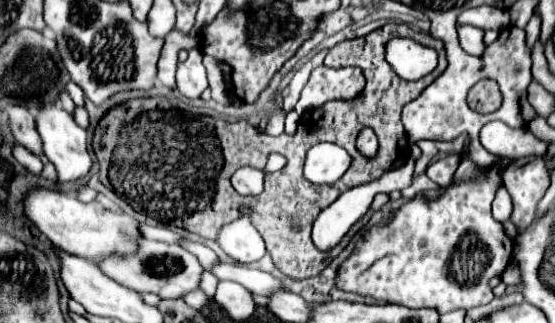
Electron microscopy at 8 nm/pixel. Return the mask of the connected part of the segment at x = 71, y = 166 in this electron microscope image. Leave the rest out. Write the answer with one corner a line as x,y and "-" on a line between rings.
44,105
40,115
36,117
36,129
44,141
44,155
54,163
60,183
78,181
90,173
92,157
88,153
86,131
76,125
76,121
60,105

